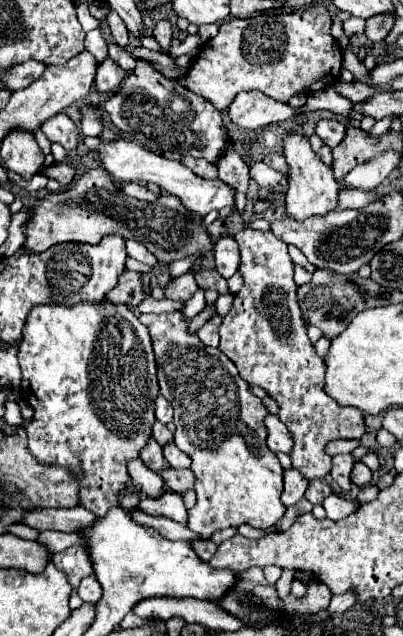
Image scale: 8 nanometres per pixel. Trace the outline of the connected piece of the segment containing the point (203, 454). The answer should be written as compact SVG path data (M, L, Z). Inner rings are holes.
M182 311L138 315L138 319L148 327L152 337L160 395L164 395L174 407L174 443L192 459L192 471L196 475L198 503L188 511L188 529L200 533L204 539L210 539L214 531L238 527L242 523L258 529L274 527L286 513L286 507L280 501L284 469L276 453L266 447L266 425L262 419L268 415L268 409L262 399L250 391L250 383L240 377L236 365L218 347L206 347L196 333L188 331L190 321L182 315Z

